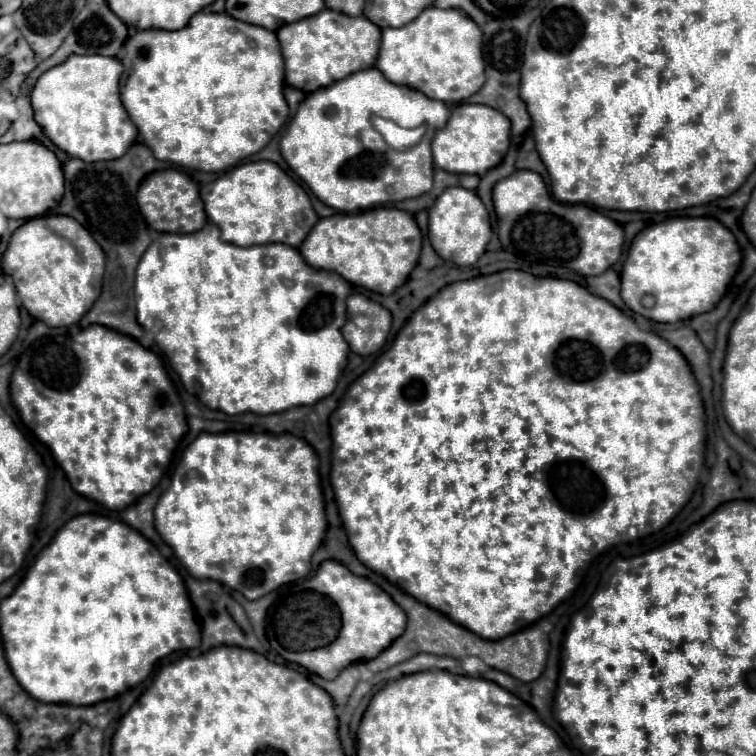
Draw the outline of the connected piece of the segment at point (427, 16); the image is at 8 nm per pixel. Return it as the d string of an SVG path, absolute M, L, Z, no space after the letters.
M427 7L411 23L399 29L387 27L381 31L381 49L375 67L395 85L409 85L429 99L459 103L475 95L485 83L481 41L483 37L477 23L463 11Z

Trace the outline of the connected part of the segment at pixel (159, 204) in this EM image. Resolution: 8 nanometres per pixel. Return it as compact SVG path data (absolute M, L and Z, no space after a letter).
M173 169L151 173L137 191L137 205L149 227L155 231L195 233L207 223L207 215L203 211L203 201L199 197L197 183Z

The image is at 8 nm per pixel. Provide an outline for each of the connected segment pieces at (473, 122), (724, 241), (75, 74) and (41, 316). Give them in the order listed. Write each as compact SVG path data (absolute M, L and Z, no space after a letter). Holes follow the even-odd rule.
M461 103L453 109L451 119L443 129L439 129L431 141L433 149L433 163L435 167L449 171L449 173L469 173L469 175L485 175L489 169L499 165L501 157L509 147L509 119L487 107L487 105L471 105Z
M673 217L663 223L645 227L631 241L631 247L629 247L629 253L623 263L623 271L621 271L621 297L631 311L635 311L647 319L653 319L659 323L677 323L677 321L711 311L725 295L729 281L735 277L735 273L739 269L739 263L741 263L739 245L737 245L733 233L725 225L721 225L717 219ZM645 295L655 297L653 307L643 307L641 299Z
M69 57L65 63L45 71L35 83L31 93L35 121L43 127L45 135L71 157L89 163L123 157L137 137L137 127L131 123L119 99L121 73L123 65L115 57Z
M45 215L23 223L13 235L1 257L3 273L7 273L17 289L23 307L31 317L43 321L49 327L69 327L77 323L95 303L101 293L101 281L105 271L105 255L93 241L89 231L81 227L73 217L67 215Z

